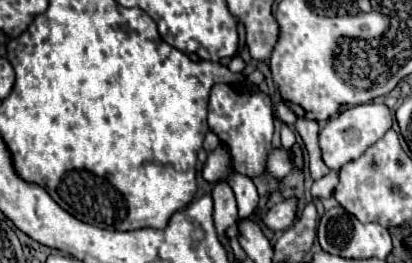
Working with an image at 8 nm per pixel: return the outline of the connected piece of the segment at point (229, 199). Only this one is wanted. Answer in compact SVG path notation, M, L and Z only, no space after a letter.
M220 180L212 186L212 200L214 200L214 224L218 234L224 234L236 222L236 198L234 190L226 180Z

